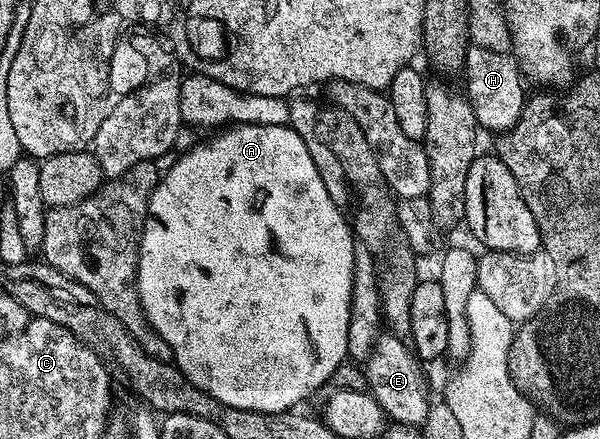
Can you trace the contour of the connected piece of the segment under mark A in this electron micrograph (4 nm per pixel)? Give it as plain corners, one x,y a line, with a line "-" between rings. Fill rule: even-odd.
237,124
229,127
227,130
221,131
219,134
213,135
209,144
200,144
197,148
189,150
185,156
180,156
166,171
161,175
160,181
156,189
152,191
152,197
148,203
148,217
144,223
144,233
140,239
140,257
138,258
138,294
140,301
144,307
144,313
148,321
154,326
154,330
162,338
166,338
166,342
172,348
172,360
176,367
181,368
186,374
186,378
190,378
190,382
194,382
194,386
198,386
202,390
206,390
214,398
218,398
218,402
226,402
226,406
238,406
242,410
262,410
263,412
286,412
295,409
311,392
319,390
323,384
327,385
332,379
334,370
338,370
340,364
345,363
349,359
348,354
348,327
350,326
350,306
352,305
352,283
354,282
354,246
358,243
353,225
348,224
346,217
340,213
338,205
332,201
332,196
328,193
328,184
324,181
324,176
320,173
320,168
316,165
316,160
312,157
312,152
308,149
308,144
292,129
288,124
279,124
278,126
262,126
261,124

